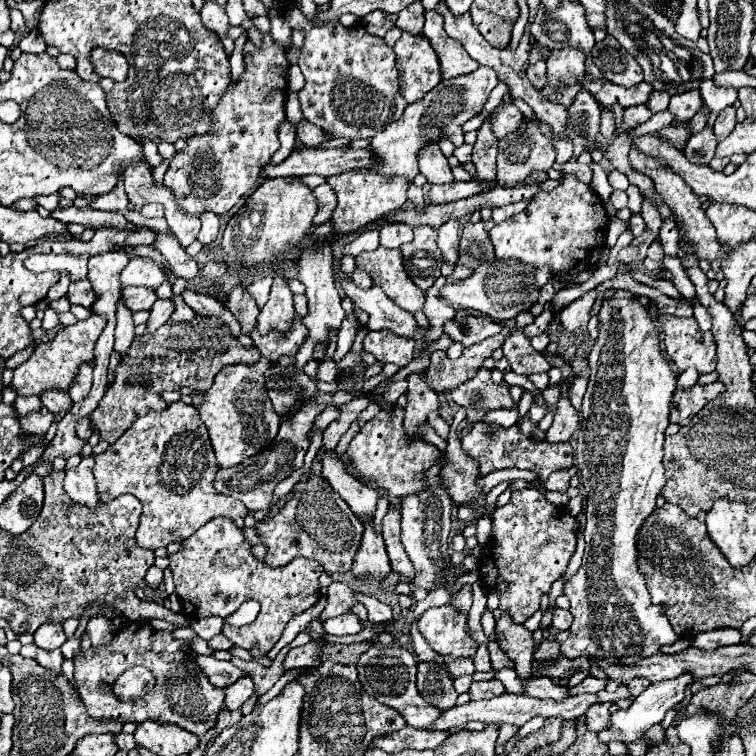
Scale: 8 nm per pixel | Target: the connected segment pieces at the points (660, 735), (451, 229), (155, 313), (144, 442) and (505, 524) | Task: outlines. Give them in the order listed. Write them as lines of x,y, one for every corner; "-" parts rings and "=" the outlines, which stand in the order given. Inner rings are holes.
661,724
652,726
645,734
644,739
649,746
661,743
666,739
665,729
=
456,219
444,223
438,229
438,247
444,255
444,261
450,265
458,263
458,239
460,239
458,231
460,231
460,225
=
158,299
150,311
150,319
148,319
148,329
146,331
156,331
162,323
166,323
170,319
170,315
174,313
174,301
172,299
=
176,401
162,411
152,411
148,415
138,417
130,425
130,429
114,445
108,447
106,453
92,455
92,457
94,457
96,491
102,503
116,499
118,495
124,495
124,493
134,495
142,503
140,535
136,535
136,543
142,549
154,551
158,547
166,547
176,541
186,541
192,533
196,533
202,525
206,525
214,517
228,517
234,521
238,517
248,515
248,509
242,507
242,503
226,495
218,495
214,491
212,479
220,467
214,459
214,451
210,447
206,427
202,427
196,407
186,405
182,401
=
516,489
512,493
512,499
508,505
500,507
492,515
492,539
488,547
484,549
482,561
478,561
480,581
496,591
500,595
500,611
508,613
514,623
524,623
528,617
532,617
538,611
540,597
550,593
550,587
556,579
560,579
568,563
576,551
576,533
578,533
578,521
570,515
566,507
556,507
546,501
546,497
536,489

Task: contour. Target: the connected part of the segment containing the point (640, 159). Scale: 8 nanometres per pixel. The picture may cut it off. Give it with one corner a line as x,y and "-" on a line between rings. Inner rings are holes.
636,147
630,149
630,165
634,169
642,171
644,175
648,175
654,181
654,185
658,187
658,195
662,195
662,199
666,199
666,205
678,215
678,221
682,223
682,229
680,231
682,231
682,235
686,235
686,239
690,239
690,243
694,243
700,259
710,259
710,261
714,261
718,257
720,257
720,261
726,259
728,253
722,251
722,247
720,247
720,243
716,239
716,231
714,231
712,223
708,221
708,217
706,217
706,213
702,209
702,203
700,203
698,195
686,185
686,181
680,175
676,175
674,171
670,171
670,167
658,163
654,157
638,151

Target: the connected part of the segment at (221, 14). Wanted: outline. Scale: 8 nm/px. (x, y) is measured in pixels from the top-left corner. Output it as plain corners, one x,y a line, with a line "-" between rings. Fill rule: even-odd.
204,1
204,7
200,11
200,17
202,17
202,23
210,31
214,31
218,37
224,37
226,35
228,15
226,15
226,11
216,1

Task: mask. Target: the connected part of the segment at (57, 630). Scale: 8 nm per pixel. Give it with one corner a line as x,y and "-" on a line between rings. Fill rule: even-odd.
44,623
34,633
34,643
40,649
46,649
46,651
58,649
64,641
66,641
66,635
64,635
64,629
62,629
62,623

